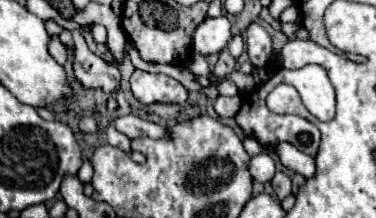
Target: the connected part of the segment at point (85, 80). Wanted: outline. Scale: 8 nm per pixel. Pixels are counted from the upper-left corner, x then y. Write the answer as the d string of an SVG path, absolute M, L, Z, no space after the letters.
M72 30L74 48L72 48L72 68L76 80L84 88L100 88L104 92L116 92L120 84L120 72L114 64L104 62L100 56L92 54L84 42L80 30Z

